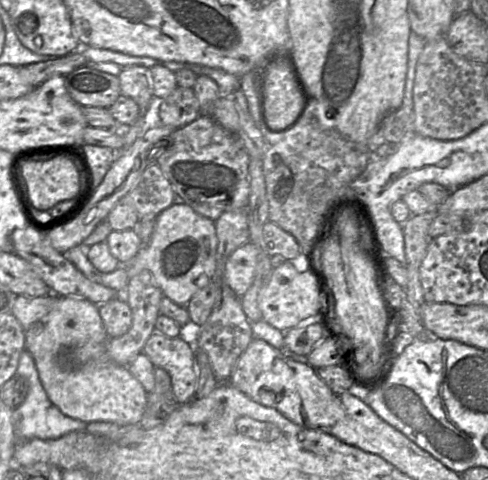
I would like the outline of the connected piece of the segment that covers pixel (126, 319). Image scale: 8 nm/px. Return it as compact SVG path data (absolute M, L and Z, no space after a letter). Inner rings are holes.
M122 297L98 305L99 315L110 338L124 335L132 323L132 311Z

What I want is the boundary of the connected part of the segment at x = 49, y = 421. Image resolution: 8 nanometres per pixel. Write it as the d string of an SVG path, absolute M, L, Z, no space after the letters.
M26 349L21 353L15 377L24 379L29 383L29 389L25 400L13 410L12 414L15 434L19 441L36 438L51 440L60 438L73 431L86 431L87 423L64 415L49 400L40 381L33 357Z

